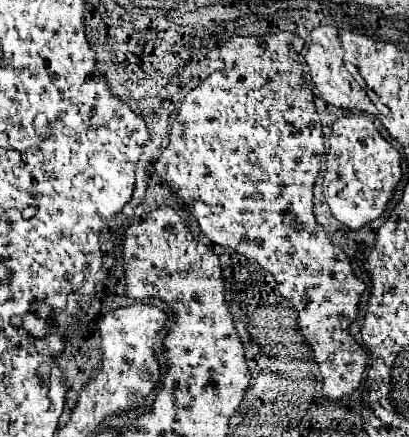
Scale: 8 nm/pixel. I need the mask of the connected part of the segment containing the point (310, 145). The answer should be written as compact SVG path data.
M280 31L280 33L268 33L266 37L240 37L234 35L230 37L222 47L220 47L220 58L222 59L222 69L216 73L210 73L196 89L190 91L188 97L192 97L194 101L198 101L202 97L202 101L206 99L206 105L184 105L184 111L180 113L184 119L182 127L184 129L170 129L168 131L168 145L164 147L162 155L154 161L154 169L156 173L166 179L166 183L172 187L172 191L176 195L180 195L180 199L184 197L184 201L192 201L192 215L196 217L202 233L216 245L222 247L230 247L236 249L238 253L256 259L256 263L260 267L264 267L266 271L270 271L278 283L278 291L282 293L282 297L286 297L294 307L296 307L296 319L298 319L298 329L302 333L302 341L300 345L292 345L290 343L290 351L292 347L304 347L304 357L310 357L310 361L314 361L318 365L318 375L322 377L322 395L330 397L330 399L342 399L352 395L354 389L360 387L362 377L364 377L364 369L368 363L368 355L366 351L350 337L348 333L348 325L354 321L356 313L358 313L358 301L360 295L364 293L366 285L354 275L350 259L346 257L346 253L342 253L338 247L334 247L330 243L330 239L326 237L322 225L314 219L312 213L312 187L316 181L316 175L320 171L320 157L324 153L324 143L322 143L322 123L318 117L318 111L314 107L314 93L310 89L310 83L306 81L304 73L304 61L300 59L300 51L304 49L304 41L288 31Z

